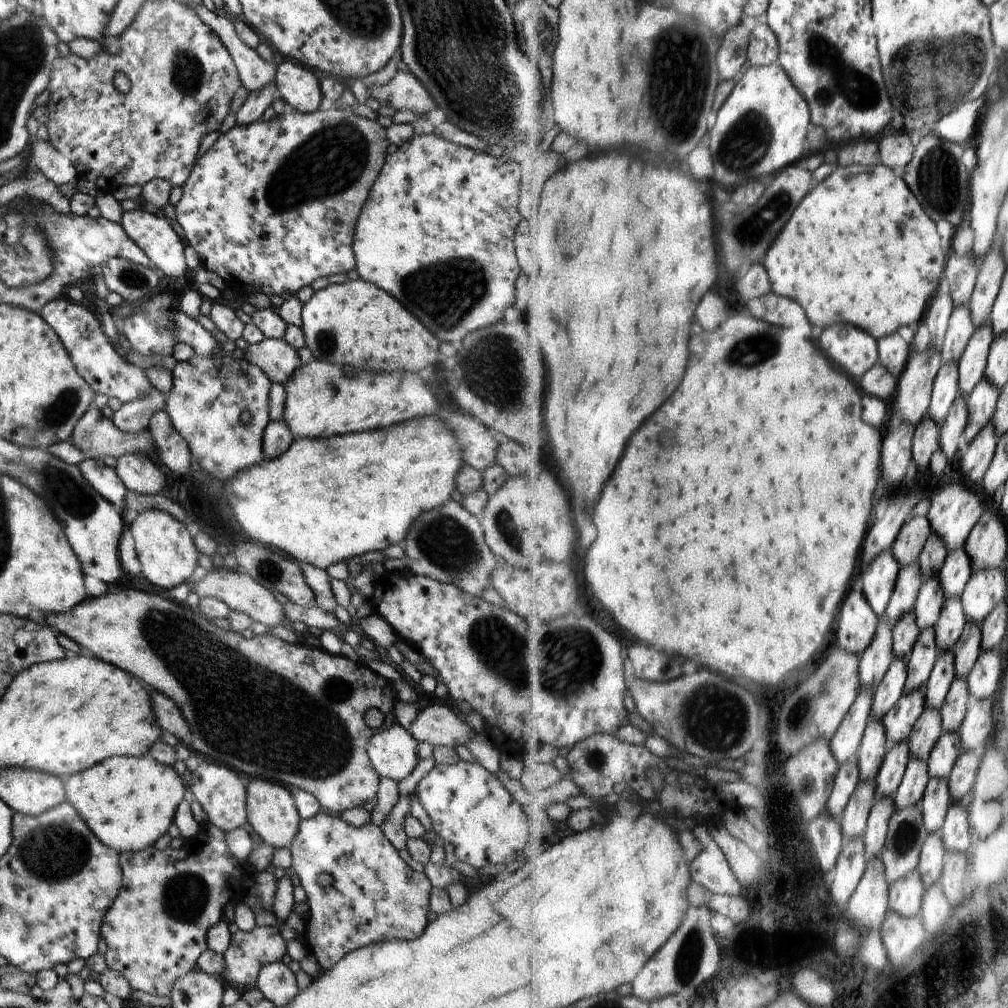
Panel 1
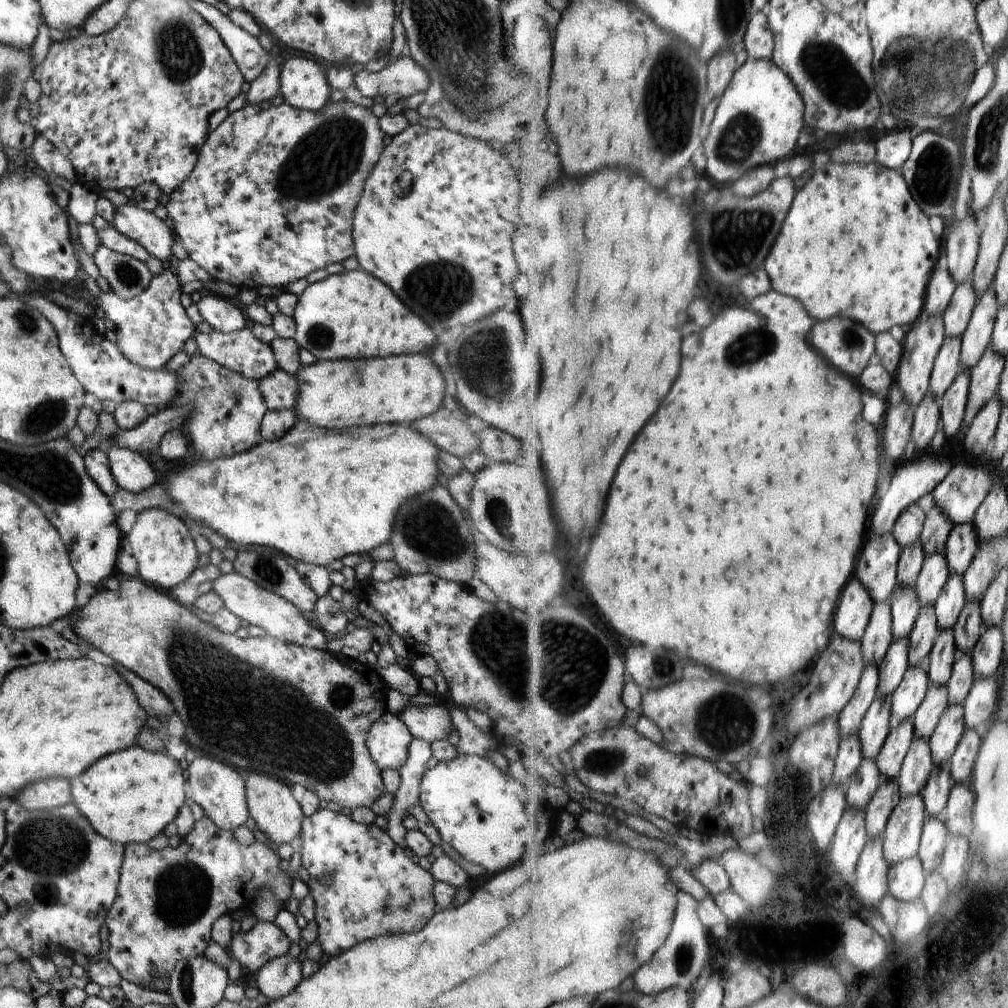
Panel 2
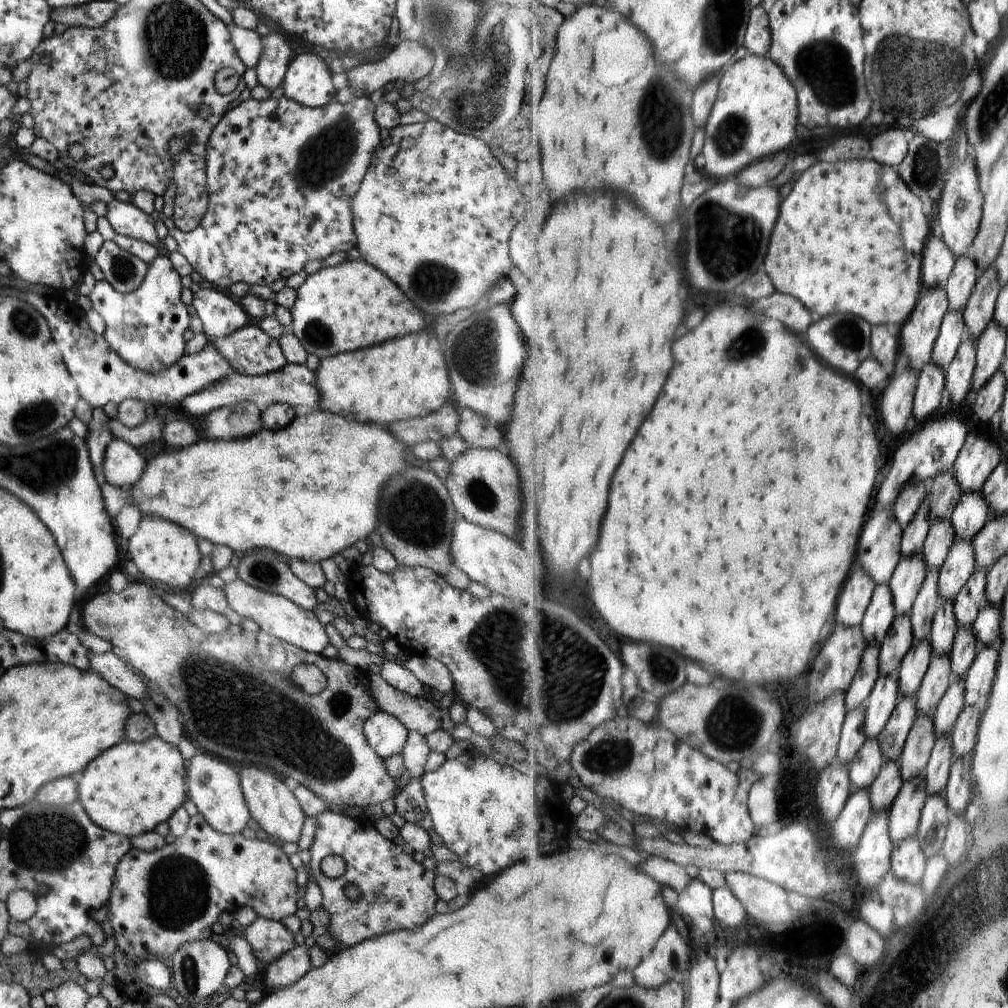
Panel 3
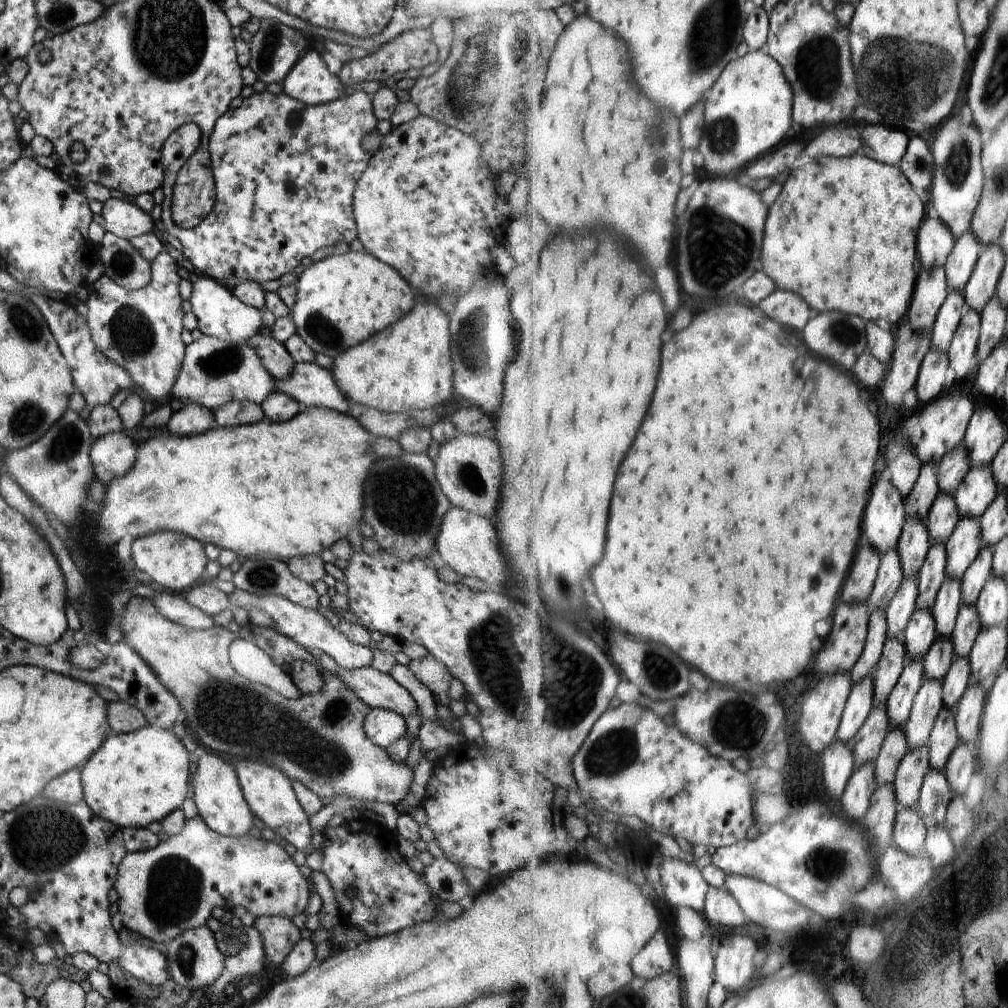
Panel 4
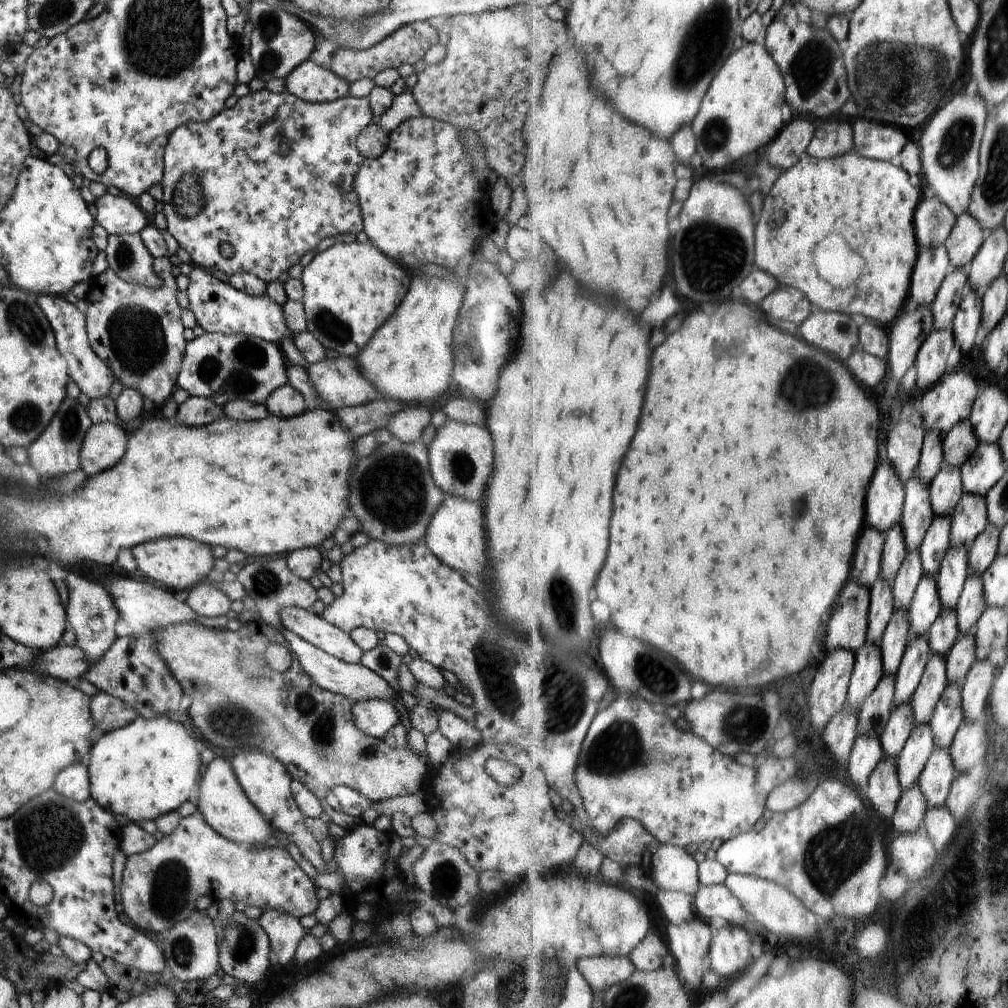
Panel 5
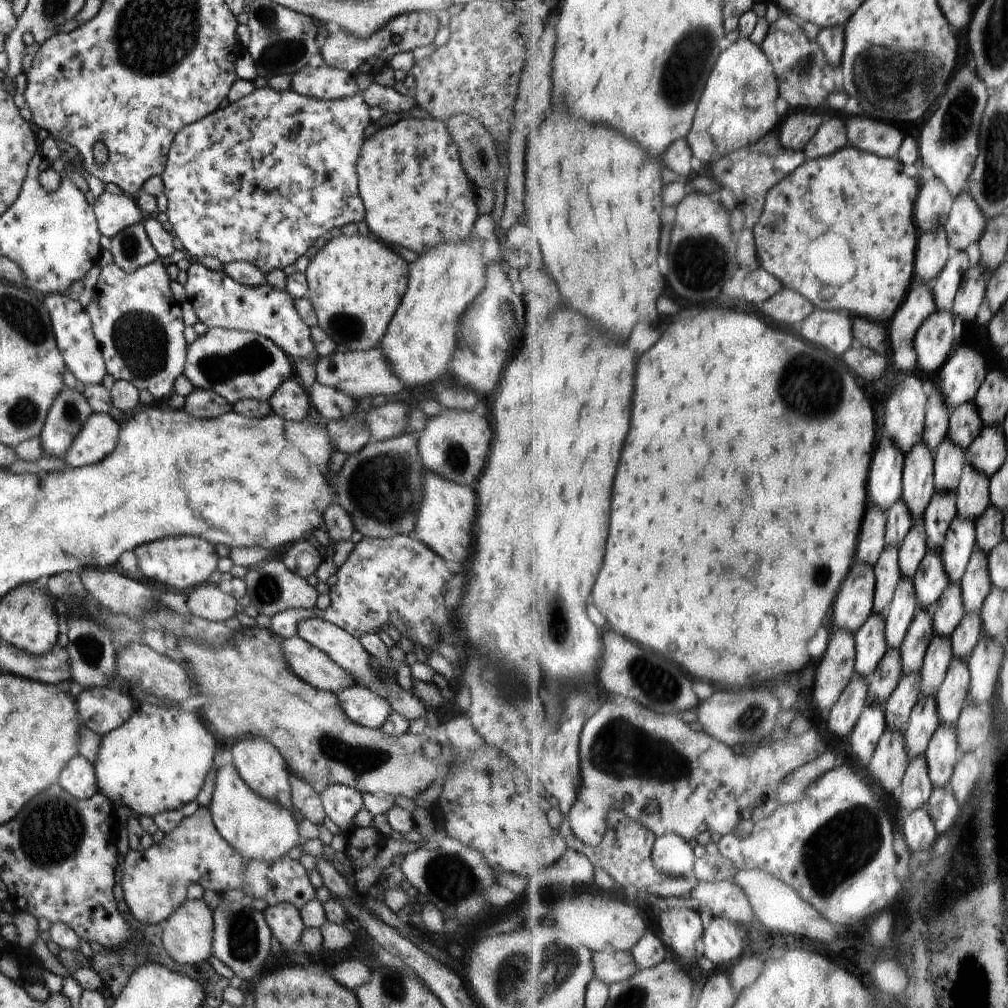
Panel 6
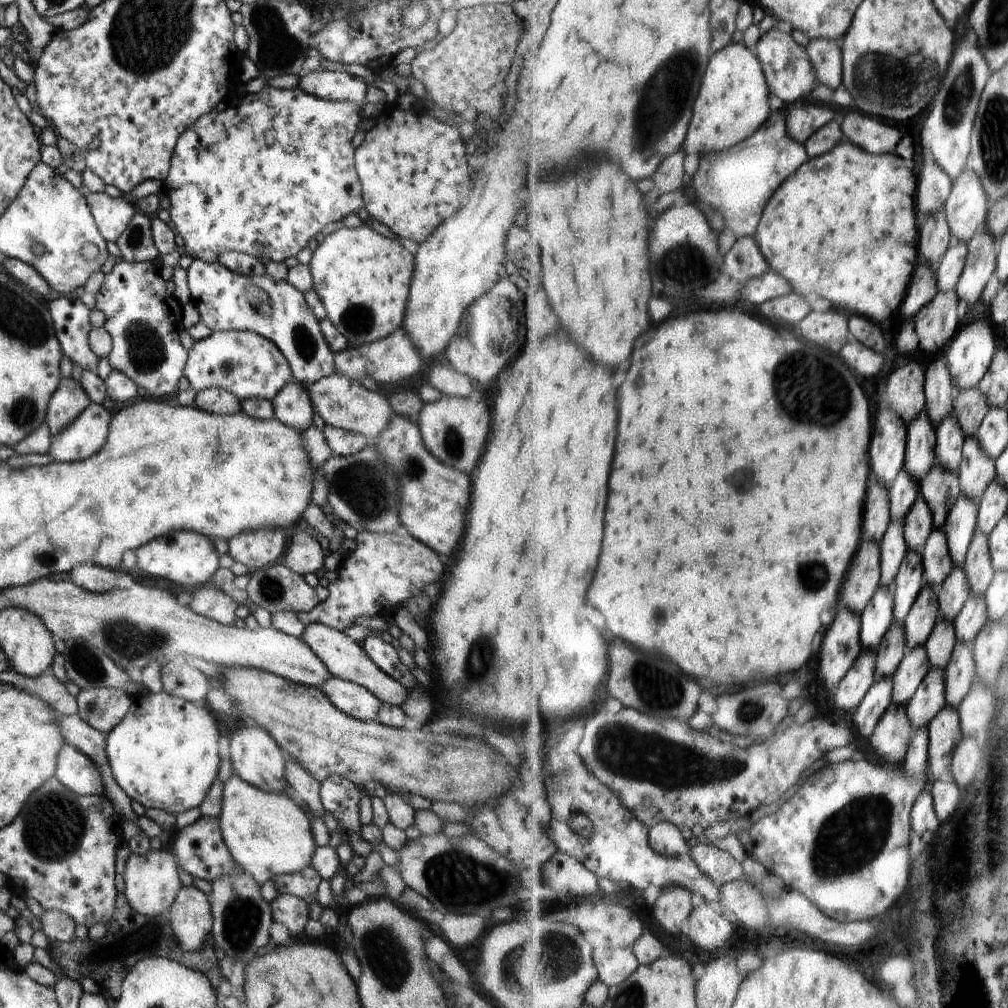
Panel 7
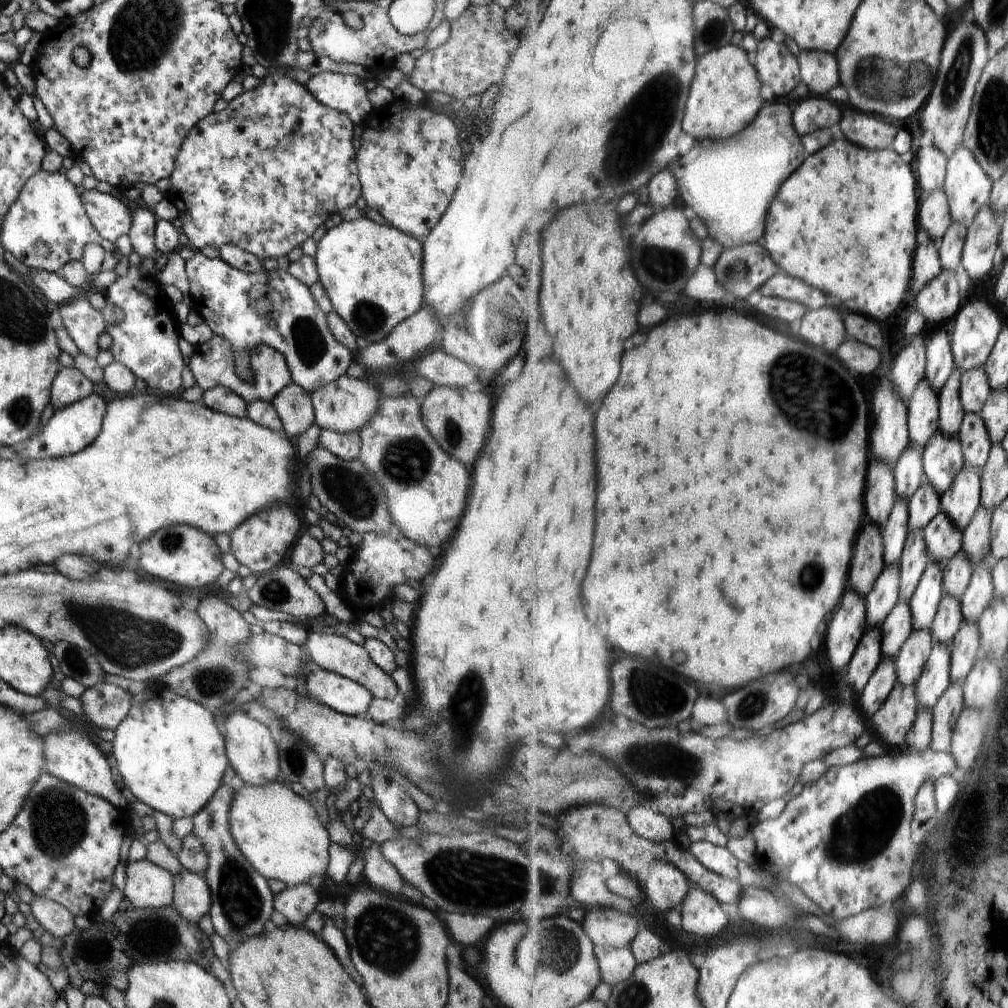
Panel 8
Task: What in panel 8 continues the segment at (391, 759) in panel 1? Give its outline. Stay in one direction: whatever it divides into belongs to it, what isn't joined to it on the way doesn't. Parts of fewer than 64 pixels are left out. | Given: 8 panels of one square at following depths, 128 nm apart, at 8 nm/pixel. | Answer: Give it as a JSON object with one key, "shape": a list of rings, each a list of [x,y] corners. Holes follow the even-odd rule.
{"shape":[[[313,662],[309,669],[306,690],[310,697],[340,714],[358,717],[366,715],[374,698],[366,688],[340,674],[320,668]]]}

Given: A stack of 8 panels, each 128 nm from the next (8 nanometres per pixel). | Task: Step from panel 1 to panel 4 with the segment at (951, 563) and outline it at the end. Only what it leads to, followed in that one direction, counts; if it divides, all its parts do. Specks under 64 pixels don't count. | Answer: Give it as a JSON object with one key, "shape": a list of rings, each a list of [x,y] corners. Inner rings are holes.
{"shape":[[[973,467],[961,484],[955,499],[961,516],[983,518],[987,510],[997,501],[1000,486],[990,467]]]}

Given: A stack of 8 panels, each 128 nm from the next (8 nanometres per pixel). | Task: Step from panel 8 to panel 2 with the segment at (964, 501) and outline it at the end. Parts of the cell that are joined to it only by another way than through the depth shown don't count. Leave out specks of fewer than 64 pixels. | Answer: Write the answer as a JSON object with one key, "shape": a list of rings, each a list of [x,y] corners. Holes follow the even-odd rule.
{"shape":[[[955,628],[940,630],[934,650],[932,650],[930,656],[931,665],[929,674],[932,682],[936,682],[938,686],[950,684],[950,680],[954,676],[953,670],[958,654]]]}

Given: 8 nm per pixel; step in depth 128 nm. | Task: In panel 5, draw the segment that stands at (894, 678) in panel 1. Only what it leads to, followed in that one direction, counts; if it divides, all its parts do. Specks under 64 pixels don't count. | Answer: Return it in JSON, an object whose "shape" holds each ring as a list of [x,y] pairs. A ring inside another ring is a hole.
{"shape":[[[909,552],[908,558],[893,584],[895,605],[898,611],[909,610],[925,575],[921,552]]]}

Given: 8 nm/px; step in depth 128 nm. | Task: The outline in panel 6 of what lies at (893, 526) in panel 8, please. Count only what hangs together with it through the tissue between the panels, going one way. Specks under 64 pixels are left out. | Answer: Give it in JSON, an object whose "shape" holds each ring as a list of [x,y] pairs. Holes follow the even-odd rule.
{"shape":[[[888,547],[875,566],[878,581],[875,612],[879,615],[886,616],[902,580],[899,552],[898,549]]]}

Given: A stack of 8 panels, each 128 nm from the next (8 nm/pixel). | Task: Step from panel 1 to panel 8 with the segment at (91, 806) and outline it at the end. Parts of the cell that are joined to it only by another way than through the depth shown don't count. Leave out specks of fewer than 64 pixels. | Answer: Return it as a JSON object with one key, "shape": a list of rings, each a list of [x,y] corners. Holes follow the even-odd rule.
{"shape":[[[146,688],[141,694],[132,697],[129,714],[114,731],[116,736],[107,747],[107,753],[114,756],[122,781],[139,802],[172,819],[192,818],[206,806],[223,784],[222,777],[230,764],[225,738],[220,734],[213,716],[200,704],[167,689],[158,692]]]}

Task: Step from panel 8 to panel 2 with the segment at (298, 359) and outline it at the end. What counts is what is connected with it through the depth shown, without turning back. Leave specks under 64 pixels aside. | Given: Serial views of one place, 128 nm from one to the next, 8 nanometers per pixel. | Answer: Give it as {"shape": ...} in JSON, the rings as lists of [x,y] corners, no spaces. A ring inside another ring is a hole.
{"shape":[[[207,291],[202,292],[201,297],[196,305],[202,320],[212,331],[232,334],[246,328],[247,318],[244,312],[231,304],[227,298]]]}

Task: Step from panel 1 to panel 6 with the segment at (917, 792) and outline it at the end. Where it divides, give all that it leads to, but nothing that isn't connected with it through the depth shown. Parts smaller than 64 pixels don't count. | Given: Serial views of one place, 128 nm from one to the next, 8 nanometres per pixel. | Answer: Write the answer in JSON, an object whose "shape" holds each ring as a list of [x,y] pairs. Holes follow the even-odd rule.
{"shape":[[[936,634],[930,645],[925,667],[921,670],[923,694],[936,697],[948,676],[955,654],[952,637]]]}

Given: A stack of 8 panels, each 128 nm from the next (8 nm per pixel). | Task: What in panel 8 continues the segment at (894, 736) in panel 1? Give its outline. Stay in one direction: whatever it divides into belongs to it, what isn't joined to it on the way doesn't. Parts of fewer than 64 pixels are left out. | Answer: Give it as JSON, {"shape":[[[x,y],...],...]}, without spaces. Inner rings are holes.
{"shape":[[[943,510],[928,525],[925,539],[931,560],[947,567],[964,548],[965,532]]]}

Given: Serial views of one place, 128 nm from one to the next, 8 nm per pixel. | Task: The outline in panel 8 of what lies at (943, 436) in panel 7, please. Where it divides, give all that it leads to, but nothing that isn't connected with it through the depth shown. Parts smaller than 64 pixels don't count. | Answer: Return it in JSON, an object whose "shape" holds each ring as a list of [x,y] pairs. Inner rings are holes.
{"shape":[[[957,366],[952,378],[940,393],[941,428],[946,435],[960,435],[965,421],[967,412],[961,397],[962,381],[962,370]]]}

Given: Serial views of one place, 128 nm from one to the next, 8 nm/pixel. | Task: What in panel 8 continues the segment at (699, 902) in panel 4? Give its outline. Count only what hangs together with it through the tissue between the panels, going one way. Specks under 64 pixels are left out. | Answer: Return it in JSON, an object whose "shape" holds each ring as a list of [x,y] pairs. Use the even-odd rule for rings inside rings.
{"shape":[[[640,804],[628,814],[630,822],[640,836],[659,843],[676,838],[677,830],[670,821],[671,818],[652,806]]]}

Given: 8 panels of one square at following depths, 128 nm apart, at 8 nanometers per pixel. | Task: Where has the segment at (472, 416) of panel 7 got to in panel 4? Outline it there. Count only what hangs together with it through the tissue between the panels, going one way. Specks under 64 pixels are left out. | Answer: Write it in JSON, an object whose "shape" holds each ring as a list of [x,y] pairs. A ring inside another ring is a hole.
{"shape":[[[460,433],[439,448],[434,462],[438,484],[454,507],[488,520],[494,518],[502,486],[502,462],[494,440],[486,438],[486,435]]]}

